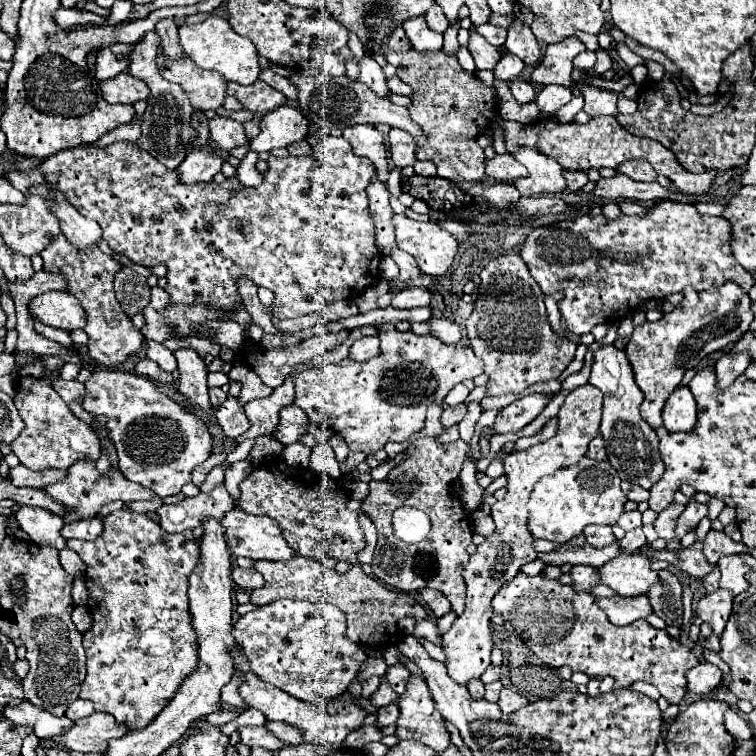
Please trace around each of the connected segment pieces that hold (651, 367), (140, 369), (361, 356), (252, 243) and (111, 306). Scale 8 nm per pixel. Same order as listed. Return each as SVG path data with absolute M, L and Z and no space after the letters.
M723 283L721 287L705 291L695 291L689 285L683 289L683 301L671 313L663 315L655 323L645 321L643 325L635 327L625 347L625 353L633 367L635 383L639 385L645 397L639 407L641 417L653 429L663 425L661 409L667 397L679 387L687 367L695 365L697 369L707 355L735 345L747 333L751 321L753 321L753 311L749 295L735 283Z
M141 359L137 365L135 365L135 371L143 377L149 377L153 381L159 381L159 383L173 383L173 375L159 369L159 365L155 365L155 361L151 359Z
M361 337L349 349L349 359L353 361L367 361L373 355L379 355L379 337Z
M325 137L317 147L311 149L309 155L305 157L269 157L267 161L269 169L263 171L263 183L257 187L243 187L237 177L229 177L223 183L183 183L179 179L179 173L173 169L167 169L165 165L161 165L159 161L155 161L155 157L151 157L149 153L143 153L135 143L127 143L127 141L117 141L105 149L97 149L95 145L81 145L79 149L65 149L63 153L55 153L51 157L47 157L41 165L39 171L47 177L47 181L51 185L55 185L59 191L63 191L67 195L67 199L71 201L71 205L75 205L75 209L79 213L83 213L89 219L95 219L99 223L99 227L103 229L103 239L109 243L109 247L117 253L123 253L125 257L129 257L136 264L146 267L156 265L165 265L167 267L167 293L169 293L169 303L171 305L207 305L219 313L223 313L225 317L231 317L239 305L241 305L241 295L237 293L237 279L239 277L247 277L251 279L257 287L267 287L269 291L273 291L275 299L273 299L273 315L277 319L291 319L291 317L301 317L307 313L315 313L323 307L323 303L333 303L333 301L341 301L341 299L357 299L365 287L369 287L371 283L379 281L379 261L381 255L375 249L375 227L369 215L369 201L367 201L367 185L371 183L371 179L375 177L375 167L369 159L365 157L357 157L351 151L351 145L343 139L343 137Z
M63 233L51 239L51 243L43 249L41 257L43 257L43 269L49 273L63 275L67 279L65 291L75 295L81 301L87 313L87 325L85 325L85 333L89 337L87 349L97 363L105 367L113 367L117 363L123 363L131 353L141 349L145 339L139 333L139 329L133 325L131 317L121 309L113 293L113 277L121 269L117 261L113 261L109 255L101 253L95 247L87 251L77 249L67 241L67 237L63 237Z

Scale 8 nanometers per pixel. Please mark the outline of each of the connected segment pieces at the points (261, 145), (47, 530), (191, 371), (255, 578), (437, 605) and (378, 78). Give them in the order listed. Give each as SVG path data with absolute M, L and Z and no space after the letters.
M281 105L279 109L265 113L259 127L261 133L249 141L249 149L257 153L271 151L275 147L287 147L307 137L307 119L291 105Z
M21 505L15 519L33 543L49 545L59 551L67 545L67 539L61 535L61 517L51 517L51 513L47 513L45 509L31 509L27 505Z
M177 349L173 351L179 363L179 391L197 407L209 411L209 395L207 395L207 367L195 349Z
M241 567L233 569L233 581L245 591L253 591L265 583L261 573L257 573L255 569L241 569Z
M421 589L419 593L421 593L421 599L425 601L425 605L433 611L433 617L439 619L451 609L447 597L441 591L437 591L437 589Z
M363 57L361 61L357 61L357 65L359 65L359 77L357 79L361 79L377 95L387 97L389 89L387 89L387 79L383 75L381 65L377 65L373 59L367 59L367 57Z

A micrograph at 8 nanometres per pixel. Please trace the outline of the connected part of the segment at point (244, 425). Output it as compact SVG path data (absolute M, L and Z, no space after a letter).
M227 395L225 403L217 409L217 421L227 437L241 437L251 425L239 397Z

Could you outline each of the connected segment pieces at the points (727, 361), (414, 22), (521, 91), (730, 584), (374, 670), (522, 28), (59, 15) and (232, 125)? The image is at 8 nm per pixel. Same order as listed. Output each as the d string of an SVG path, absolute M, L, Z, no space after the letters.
M737 349L727 351L727 353L715 363L719 387L725 389L727 385L731 385L731 383L735 381L735 377L739 377L741 373L745 373L745 369L749 367L749 363L751 363L751 353L749 353L749 351L737 351Z
M411 17L403 23L403 29L417 51L439 51L443 47L443 35L427 27L425 17Z
M515 79L511 81L511 93L513 97L519 101L519 103L529 103L535 99L535 89L529 81L523 81L523 79Z
M727 555L721 557L717 567L721 569L721 579L719 579L719 587L729 589L733 595L739 595L747 589L747 579L745 575L751 571L751 567L739 557L739 555Z
M367 659L363 665L361 665L361 671L359 671L359 677L361 681L369 679L369 677L383 677L387 671L387 663L383 659Z
M515 19L511 27L513 29L507 29L509 37L505 41L505 47L515 53L525 65L537 65L541 61L541 49L529 25L521 23L521 19Z
M59 9L55 11L55 21L59 21L59 25L63 29L71 29L75 25L103 25L105 17L91 13L91 11L81 11L81 9Z
M231 117L209 119L209 129L211 129L211 139L225 151L231 151L233 147L239 145L247 145L243 125Z

